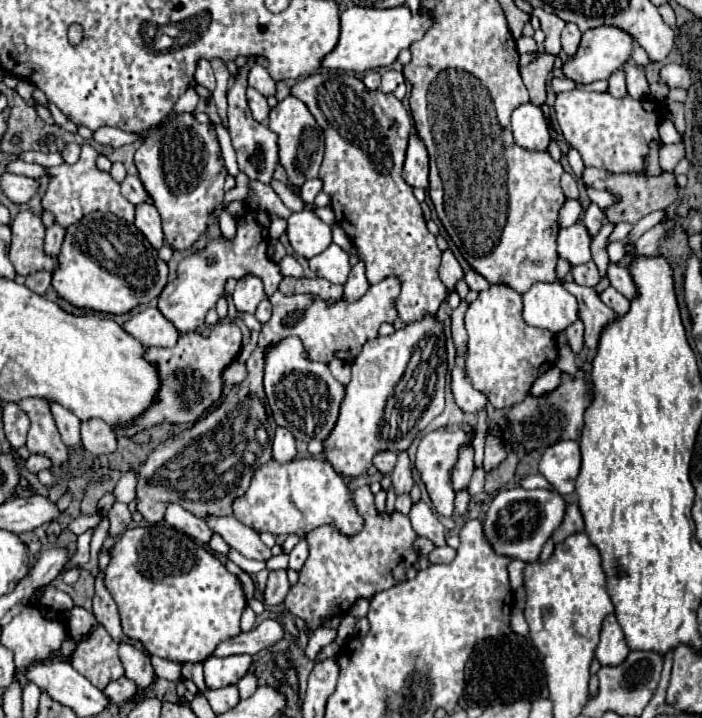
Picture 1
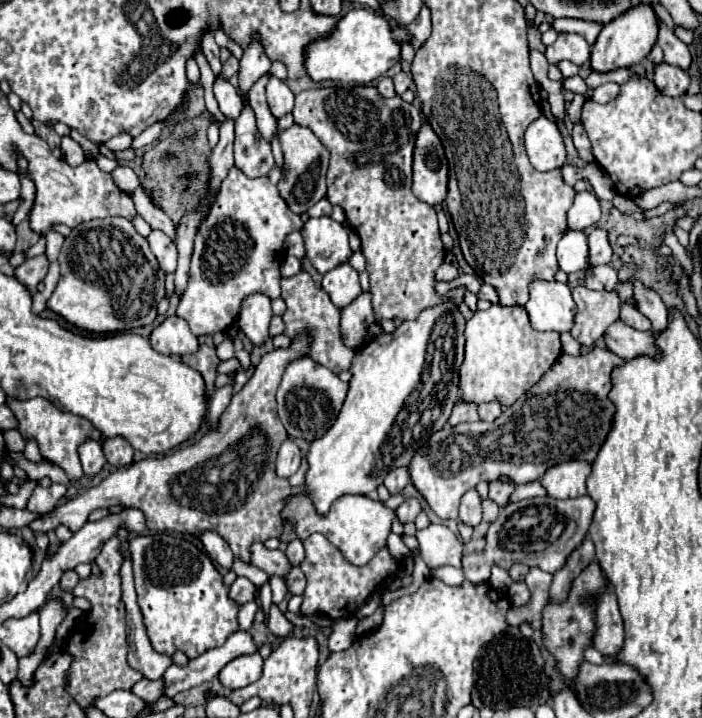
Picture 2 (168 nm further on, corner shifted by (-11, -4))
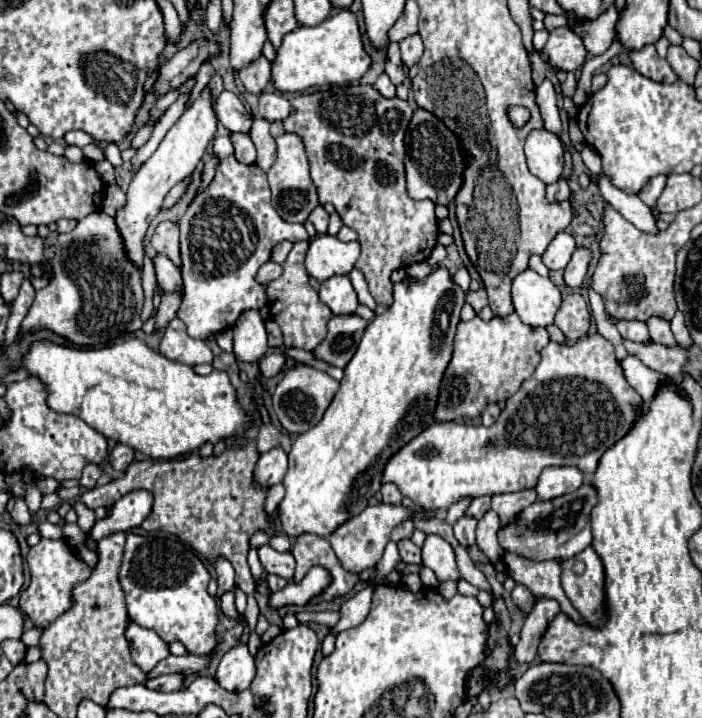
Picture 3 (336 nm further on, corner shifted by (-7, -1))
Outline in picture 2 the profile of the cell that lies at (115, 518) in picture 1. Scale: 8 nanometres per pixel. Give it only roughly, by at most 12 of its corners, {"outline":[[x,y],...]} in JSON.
{"outline":[[119,530],[127,608],[129,666],[159,680],[171,658],[149,642],[129,558],[129,532]]}

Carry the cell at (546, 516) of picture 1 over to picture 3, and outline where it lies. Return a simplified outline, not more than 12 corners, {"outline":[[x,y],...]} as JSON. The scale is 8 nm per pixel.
{"outline":[[577,491],[535,501],[497,533],[505,553],[567,561],[591,545],[597,503]]}

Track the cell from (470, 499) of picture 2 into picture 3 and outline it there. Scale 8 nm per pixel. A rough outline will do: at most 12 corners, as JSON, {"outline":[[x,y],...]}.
{"outline":[[463,515],[453,525],[463,547],[475,543],[477,519]]}

